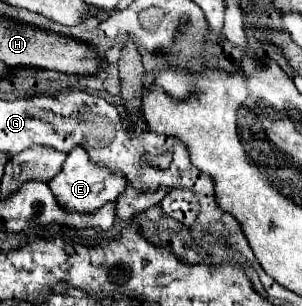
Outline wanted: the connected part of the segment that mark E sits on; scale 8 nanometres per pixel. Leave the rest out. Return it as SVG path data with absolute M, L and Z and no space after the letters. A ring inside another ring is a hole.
M73 148L67 154L67 160L61 166L61 172L49 180L49 188L57 200L57 204L67 212L79 212L79 214L93 214L97 212L105 202L117 200L117 196L125 190L127 180L119 174L111 174L105 168L99 168L89 162L89 156L83 148Z

